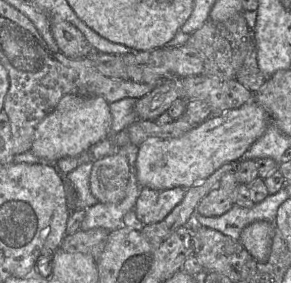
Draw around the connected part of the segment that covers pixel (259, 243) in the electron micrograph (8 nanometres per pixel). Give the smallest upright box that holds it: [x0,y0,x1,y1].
[239,221,275,263]

